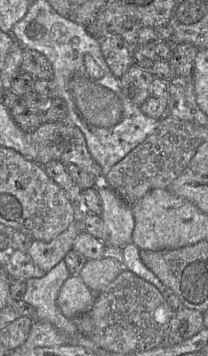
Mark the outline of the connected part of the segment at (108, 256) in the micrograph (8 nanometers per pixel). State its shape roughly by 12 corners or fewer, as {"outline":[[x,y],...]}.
{"outline":[[106,244],[103,258],[86,262],[79,276],[101,292],[124,270],[122,248]]}

